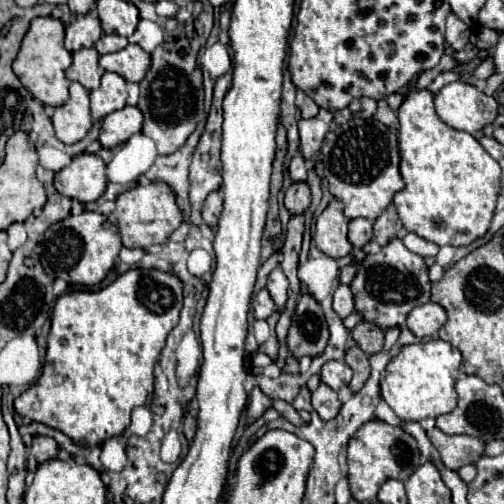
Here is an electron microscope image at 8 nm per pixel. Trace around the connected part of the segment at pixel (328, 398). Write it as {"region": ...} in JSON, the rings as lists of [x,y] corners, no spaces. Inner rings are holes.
{"region":[[[321,382],[319,388],[313,392],[313,408],[321,420],[325,420],[325,422],[333,420],[341,410],[341,402],[337,398],[337,392]]]}

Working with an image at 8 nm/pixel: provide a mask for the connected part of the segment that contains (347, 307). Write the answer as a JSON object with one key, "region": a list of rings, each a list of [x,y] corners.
{"region":[[[341,284],[341,286],[335,290],[333,310],[335,310],[335,314],[337,314],[339,318],[347,318],[347,316],[353,312],[353,296],[351,296],[349,286]]]}

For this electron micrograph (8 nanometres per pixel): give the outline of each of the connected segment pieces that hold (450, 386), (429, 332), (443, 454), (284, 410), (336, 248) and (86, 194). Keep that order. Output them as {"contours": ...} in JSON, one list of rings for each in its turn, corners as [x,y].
{"contours":[[[[429,340],[403,346],[401,352],[387,364],[381,380],[381,396],[391,410],[405,422],[419,422],[423,418],[437,418],[449,414],[457,406],[455,380],[459,376],[461,352],[445,340]]],[[[427,302],[421,304],[417,308],[413,308],[407,316],[407,328],[417,336],[417,338],[425,338],[425,336],[435,336],[437,330],[445,324],[445,310],[435,304],[435,302]]],[[[433,428],[429,432],[429,440],[437,448],[443,465],[451,470],[459,470],[465,464],[475,464],[485,448],[485,444],[479,438],[467,434],[449,436],[439,428]]],[[[271,400],[271,406],[273,406],[283,418],[287,418],[291,424],[295,424],[295,426],[301,426],[301,424],[303,424],[301,418],[299,418],[299,414],[297,414],[297,410],[295,410],[291,404],[287,404],[287,402],[283,402],[283,400]]],[[[333,200],[317,218],[315,246],[331,258],[347,256],[353,250],[351,242],[347,240],[347,224],[349,218],[343,214],[343,202]]],[[[79,154],[69,166],[55,174],[55,188],[59,194],[79,202],[95,202],[107,186],[105,162],[97,154]]]]}

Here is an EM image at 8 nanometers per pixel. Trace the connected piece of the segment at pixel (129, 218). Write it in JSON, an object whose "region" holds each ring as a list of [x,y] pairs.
{"region":[[[149,182],[149,184],[137,184],[123,194],[117,196],[117,208],[111,214],[111,218],[117,222],[123,246],[127,248],[143,248],[147,250],[153,244],[163,244],[183,222],[183,214],[177,208],[175,194],[165,186],[165,182]]]}

